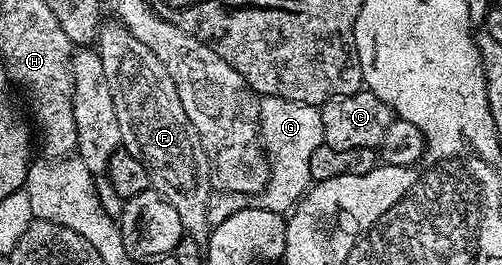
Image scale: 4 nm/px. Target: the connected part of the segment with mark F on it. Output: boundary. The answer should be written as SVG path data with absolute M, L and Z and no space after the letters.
M111 19L100 28L97 38L97 52L101 59L101 67L105 67L105 80L109 82L109 95L113 95L113 107L117 110L117 123L121 127L122 148L129 151L149 171L151 188L169 202L181 215L184 234L191 234L200 243L206 242L209 236L206 207L213 192L211 164L205 155L205 147L201 147L201 139L189 123L189 115L185 115L185 107L181 107L181 95L177 95L177 87L165 71L165 63L145 47L138 39L133 39L131 32Z

